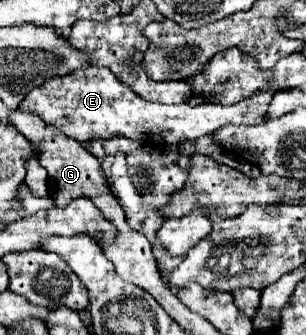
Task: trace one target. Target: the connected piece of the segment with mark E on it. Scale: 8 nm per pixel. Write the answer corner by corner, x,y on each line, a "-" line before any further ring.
87,67
77,69
77,73
71,73
69,77
53,77
45,81
41,87
35,87
21,103
19,109
27,113
35,113
45,121
47,125
63,131
67,137
73,137
77,141
89,141
89,139
113,139
117,135
133,139
133,141
151,141
159,139
161,143
177,145
185,139
197,139
207,133
213,133
213,129
219,129
221,125
233,123
233,125
255,125
265,121
261,113
265,113
265,105
269,103
269,97
273,97
275,89
267,89
265,93
259,93
257,97
249,97
249,101
239,101
237,105
163,105
155,101
145,101
139,97
129,85
121,83
107,67

